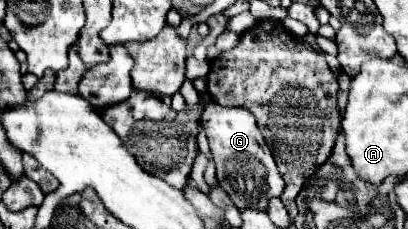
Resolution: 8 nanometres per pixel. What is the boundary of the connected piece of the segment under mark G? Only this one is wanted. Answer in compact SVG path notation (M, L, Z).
M211 101L201 117L201 125L205 129L213 161L217 165L217 181L227 191L235 207L241 211L267 211L267 201L283 193L285 181L277 171L273 153L267 147L251 111L241 107L223 107Z

